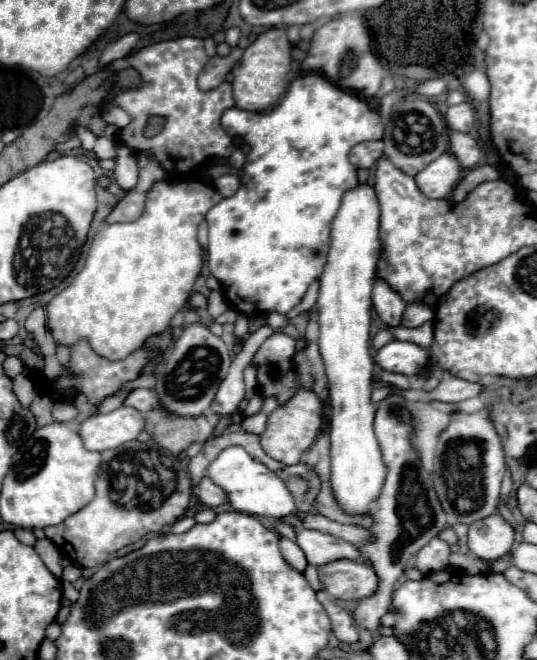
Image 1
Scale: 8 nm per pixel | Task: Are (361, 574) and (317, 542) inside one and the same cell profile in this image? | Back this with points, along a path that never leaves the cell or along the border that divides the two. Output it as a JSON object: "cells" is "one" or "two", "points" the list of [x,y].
{"cells":"two","points":[[318,568],[323,567],[328,563],[333,563],[334,561],[340,559],[349,559],[352,561],[364,562],[365,564],[370,563]]}

